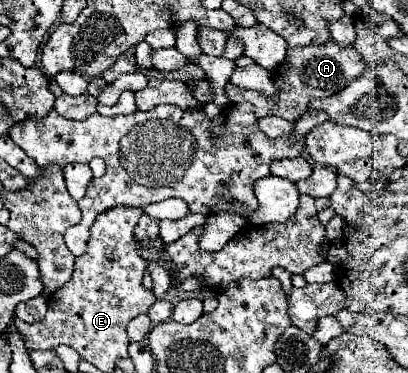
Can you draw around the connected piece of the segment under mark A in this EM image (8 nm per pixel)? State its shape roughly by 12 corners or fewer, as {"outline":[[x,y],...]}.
{"outline":[[289,48],[273,70],[279,104],[227,84],[233,104],[257,118],[295,122],[311,100],[339,92],[363,72],[355,48]]}

